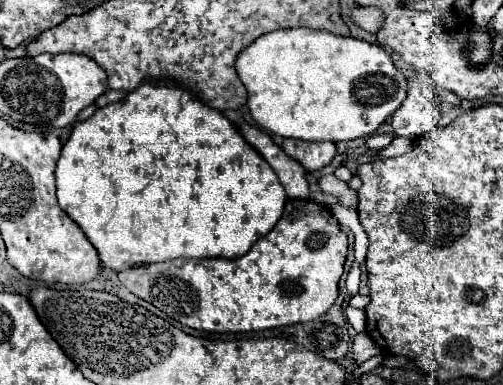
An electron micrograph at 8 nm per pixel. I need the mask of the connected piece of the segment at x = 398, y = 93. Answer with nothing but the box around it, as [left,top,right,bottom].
[236,29,406,141]

